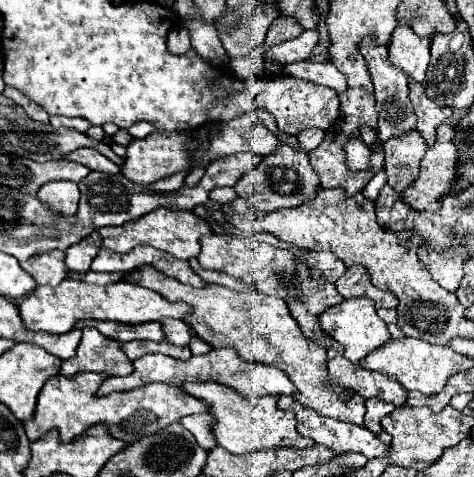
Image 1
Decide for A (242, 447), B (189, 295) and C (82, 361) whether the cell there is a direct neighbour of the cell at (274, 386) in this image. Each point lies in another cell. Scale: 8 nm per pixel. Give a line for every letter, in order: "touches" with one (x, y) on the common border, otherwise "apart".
A: touches (232, 388)
B: touches (261, 362)
C: touches (127, 374)

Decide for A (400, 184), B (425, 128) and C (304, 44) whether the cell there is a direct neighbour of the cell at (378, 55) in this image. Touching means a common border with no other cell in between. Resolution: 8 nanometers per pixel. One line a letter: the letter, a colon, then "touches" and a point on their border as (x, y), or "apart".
A: touches (399, 136)
B: touches (412, 105)
C: apart

